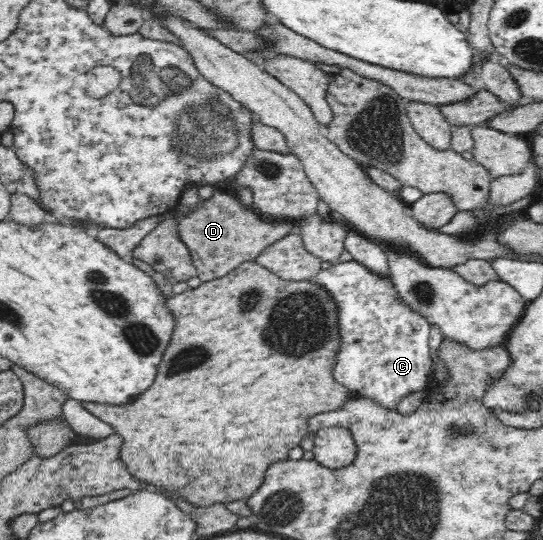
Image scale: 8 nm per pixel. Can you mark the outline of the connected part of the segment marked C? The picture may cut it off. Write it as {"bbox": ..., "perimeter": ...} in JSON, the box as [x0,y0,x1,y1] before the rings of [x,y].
{"bbox":[313,260,432,411],"perimeter":[[[355,260],[349,263],[335,263],[322,270],[313,280],[319,288],[323,288],[336,305],[337,327],[341,347],[332,365],[332,376],[335,383],[348,391],[350,399],[370,399],[381,409],[393,411],[397,405],[413,395],[424,393],[432,386],[431,358],[428,341],[430,325],[416,311],[411,311],[398,297],[391,278],[381,280],[366,267]]]}

